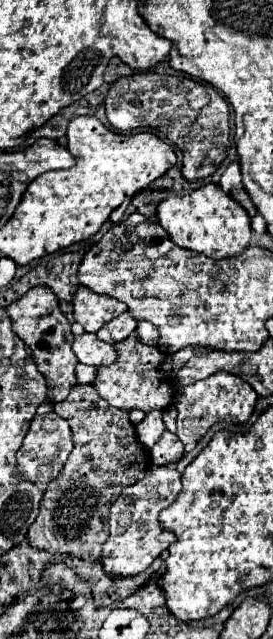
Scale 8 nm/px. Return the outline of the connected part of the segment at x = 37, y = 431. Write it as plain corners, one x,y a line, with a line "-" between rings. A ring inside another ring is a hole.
54,411
46,415
36,415
30,423
30,429
24,437
24,443
18,451
18,473
24,475
26,481
32,481
36,485
48,485
54,481
64,467
68,455
72,451
72,433
68,427
68,421
58,417

